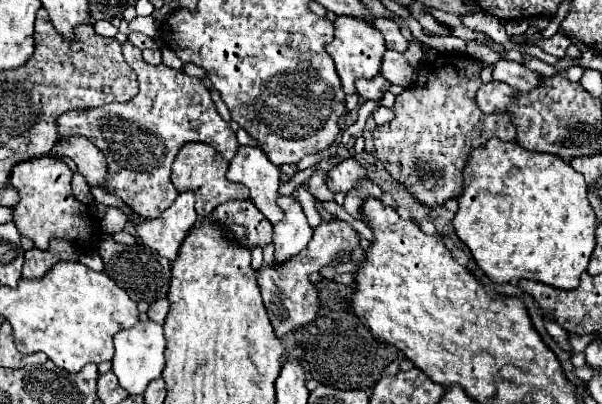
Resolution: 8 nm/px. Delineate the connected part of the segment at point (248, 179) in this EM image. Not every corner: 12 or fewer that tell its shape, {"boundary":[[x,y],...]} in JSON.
{"boundary":[[240,146],[228,180],[248,186],[254,206],[274,224],[280,170],[266,154]]}

